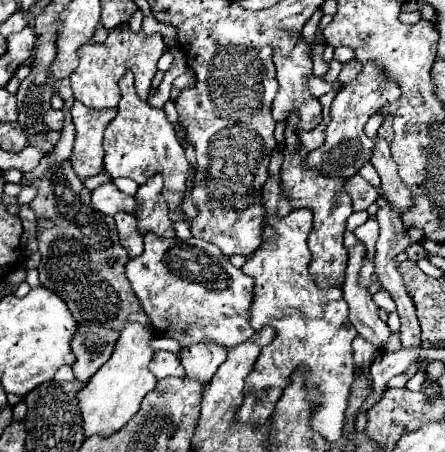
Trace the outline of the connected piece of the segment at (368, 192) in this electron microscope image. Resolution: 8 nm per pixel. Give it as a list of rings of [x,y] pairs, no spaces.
[[[354,174],[352,178],[346,180],[346,192],[350,194],[352,198],[352,208],[358,212],[358,210],[366,210],[370,204],[376,202],[378,194],[376,190],[372,188],[370,182],[366,182],[360,174]]]

